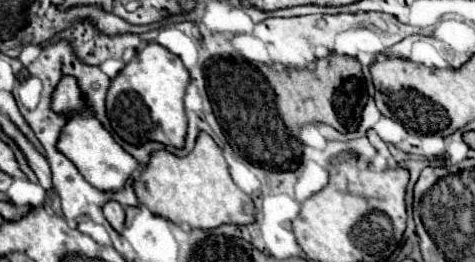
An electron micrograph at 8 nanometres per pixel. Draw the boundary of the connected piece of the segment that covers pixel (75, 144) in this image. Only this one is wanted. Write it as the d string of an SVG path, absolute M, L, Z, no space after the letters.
M62 76L58 86L52 92L52 104L50 108L64 116L66 124L60 130L60 138L56 142L56 148L78 168L78 172L96 188L100 190L120 190L126 182L126 178L140 168L140 164L114 140L114 136L102 126L102 122L96 118L86 94L78 86L78 80L74 76Z

